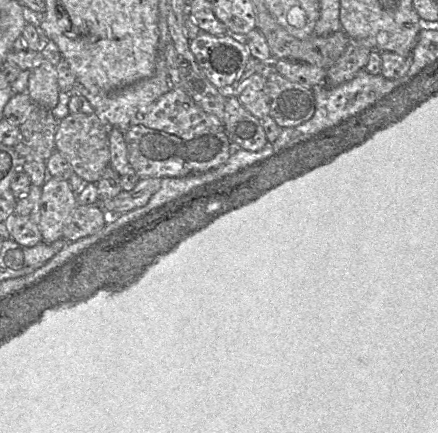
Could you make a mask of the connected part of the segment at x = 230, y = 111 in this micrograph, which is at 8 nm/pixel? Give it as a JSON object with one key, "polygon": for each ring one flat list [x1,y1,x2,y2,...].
{"polygon":[[237,93,226,97,223,127,235,149,259,151,268,143,260,120,242,106]]}

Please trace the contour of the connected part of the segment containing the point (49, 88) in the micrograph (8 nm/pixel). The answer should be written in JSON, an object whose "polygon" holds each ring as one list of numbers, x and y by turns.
{"polygon":[[39,32,38,51,34,58,34,67,30,69,26,93,32,101,51,110,58,103,59,87,56,67,41,55,41,50,48,41,48,37]]}

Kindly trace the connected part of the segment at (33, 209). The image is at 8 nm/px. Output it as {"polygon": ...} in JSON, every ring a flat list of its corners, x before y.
{"polygon":[[31,185,26,194,17,198,9,218,11,239,23,246,34,246,42,241,39,228,39,203,42,187]]}

